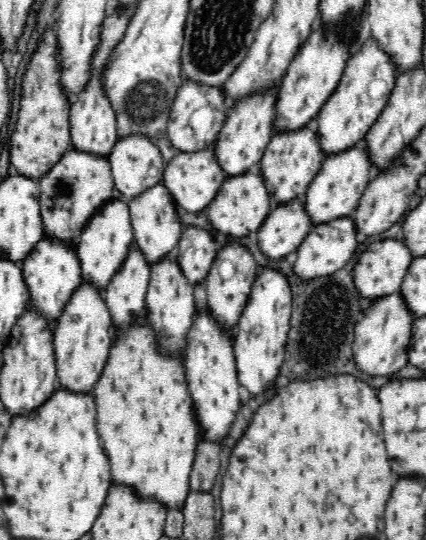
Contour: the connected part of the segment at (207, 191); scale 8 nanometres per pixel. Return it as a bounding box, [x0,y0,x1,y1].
[162,148,225,214]

